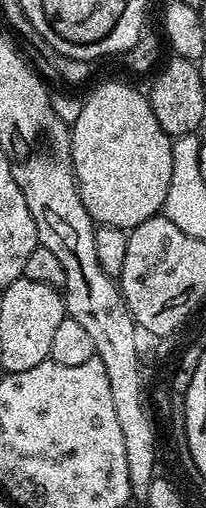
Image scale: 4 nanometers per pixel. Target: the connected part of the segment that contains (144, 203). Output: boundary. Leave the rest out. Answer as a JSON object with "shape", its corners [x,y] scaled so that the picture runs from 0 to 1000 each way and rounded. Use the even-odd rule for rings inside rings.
{"shape":[[[490,163],[432,189],[408,189],[383,230],[345,246],[345,309],[354,311],[354,339],[374,350],[383,388],[422,411],[422,419],[447,427],[456,441],[641,451],[670,447],[680,439],[714,435],[743,423],[767,421],[801,404],[811,364],[830,364],[835,291],[840,274],[772,246],[772,238],[752,238],[752,222],[723,205],[723,189],[699,177],[660,179],[655,173],[621,171],[607,163]]]}

